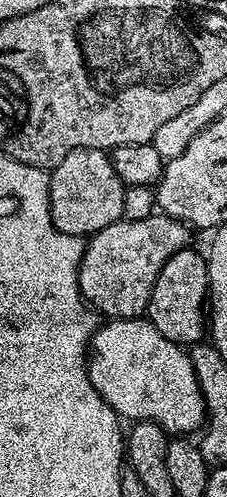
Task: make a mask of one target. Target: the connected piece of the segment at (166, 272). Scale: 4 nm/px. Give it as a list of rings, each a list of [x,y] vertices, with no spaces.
[[[190,246],[182,247],[157,273],[153,293],[149,297],[146,318],[169,341],[180,345],[194,345],[205,335],[205,308],[209,303],[207,294],[207,260],[204,252],[191,251]]]

